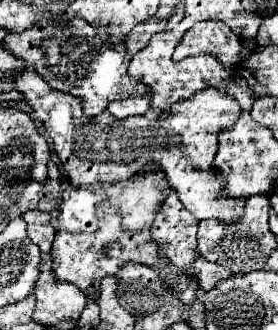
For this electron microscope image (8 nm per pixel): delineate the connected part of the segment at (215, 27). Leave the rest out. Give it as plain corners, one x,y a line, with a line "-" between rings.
203,21
184,33
182,41
176,45
174,61
198,53
212,53
222,67
232,67
238,61
240,51
240,37
236,37
222,21

